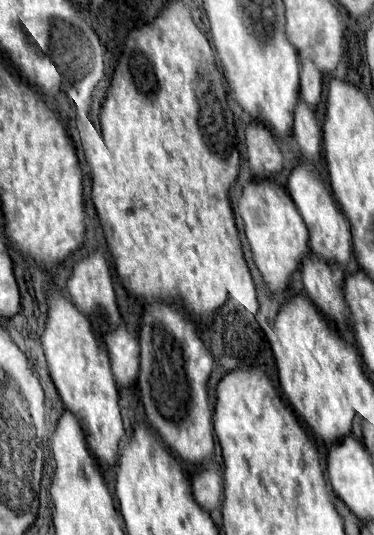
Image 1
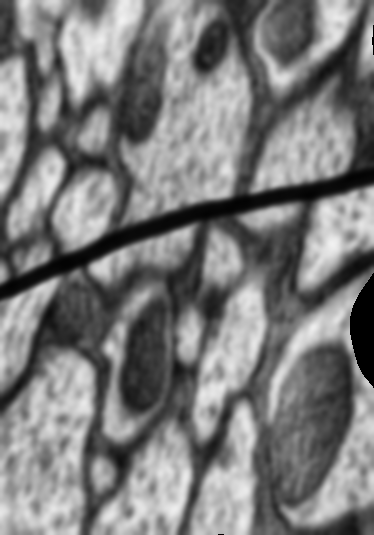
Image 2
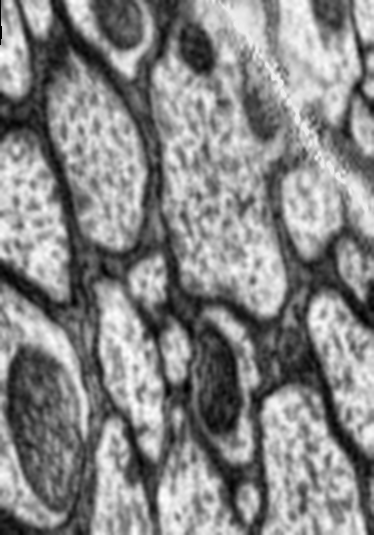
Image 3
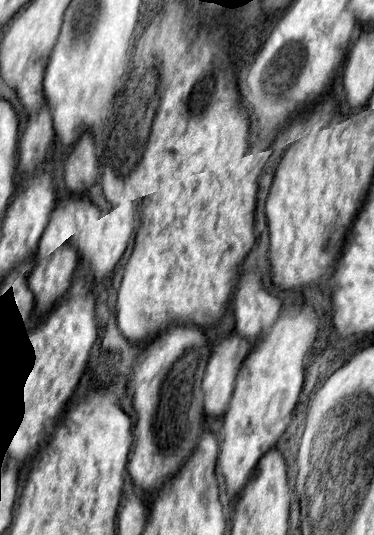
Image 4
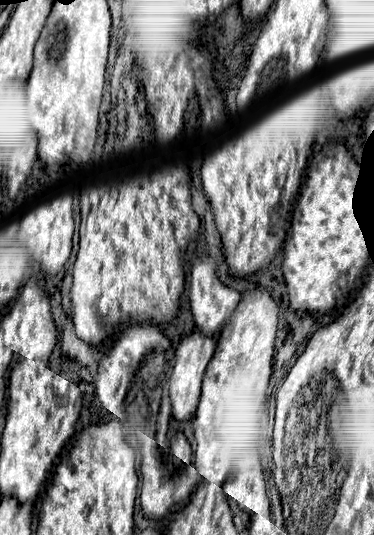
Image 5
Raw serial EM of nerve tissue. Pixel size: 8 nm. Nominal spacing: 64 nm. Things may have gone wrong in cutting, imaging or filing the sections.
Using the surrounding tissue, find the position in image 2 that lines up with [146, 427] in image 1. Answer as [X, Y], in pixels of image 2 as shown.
[167, 414]

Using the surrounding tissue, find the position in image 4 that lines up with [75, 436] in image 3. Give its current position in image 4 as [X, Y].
[312, 478]

